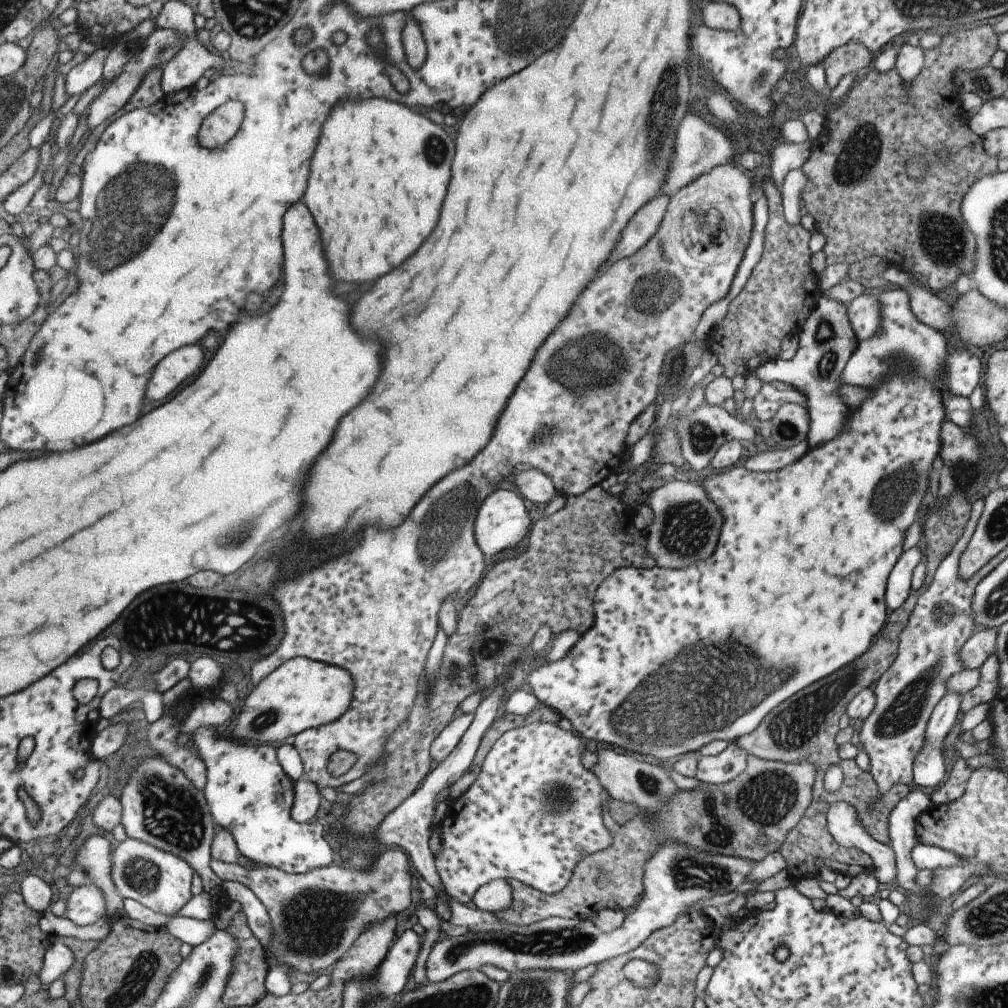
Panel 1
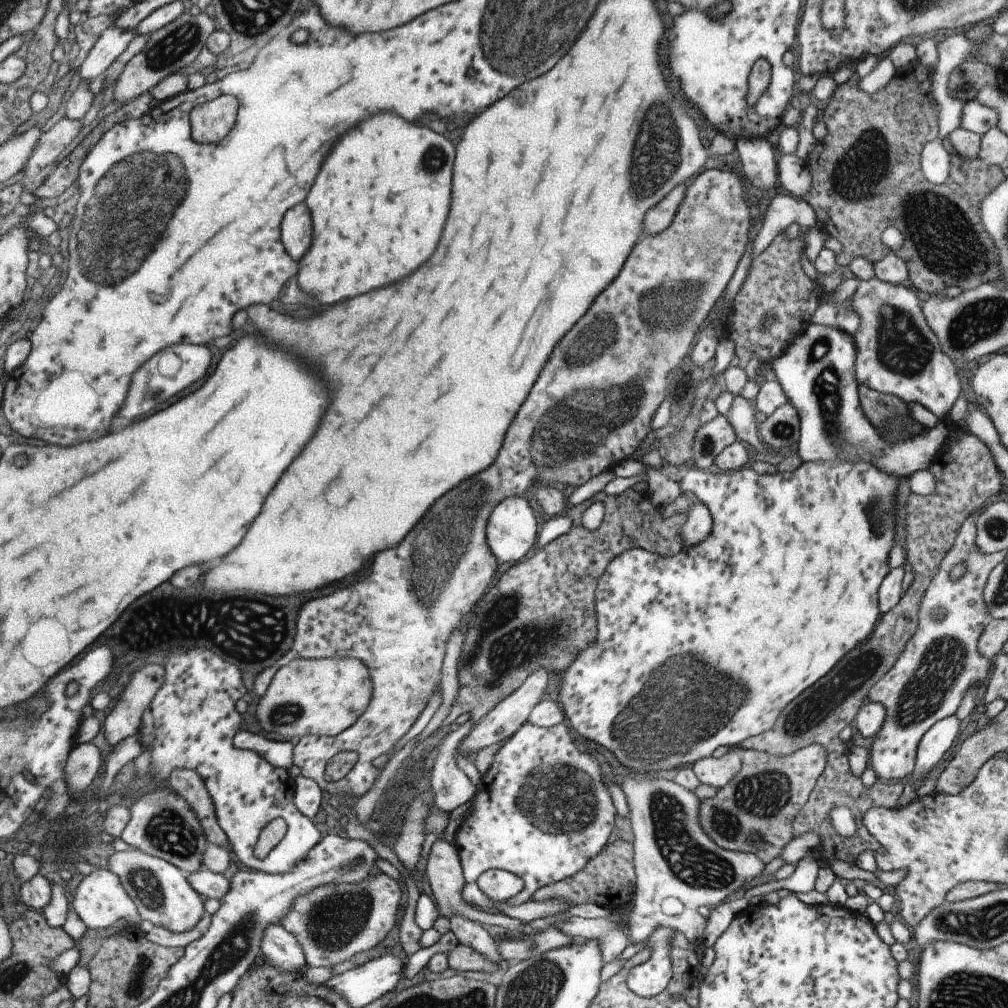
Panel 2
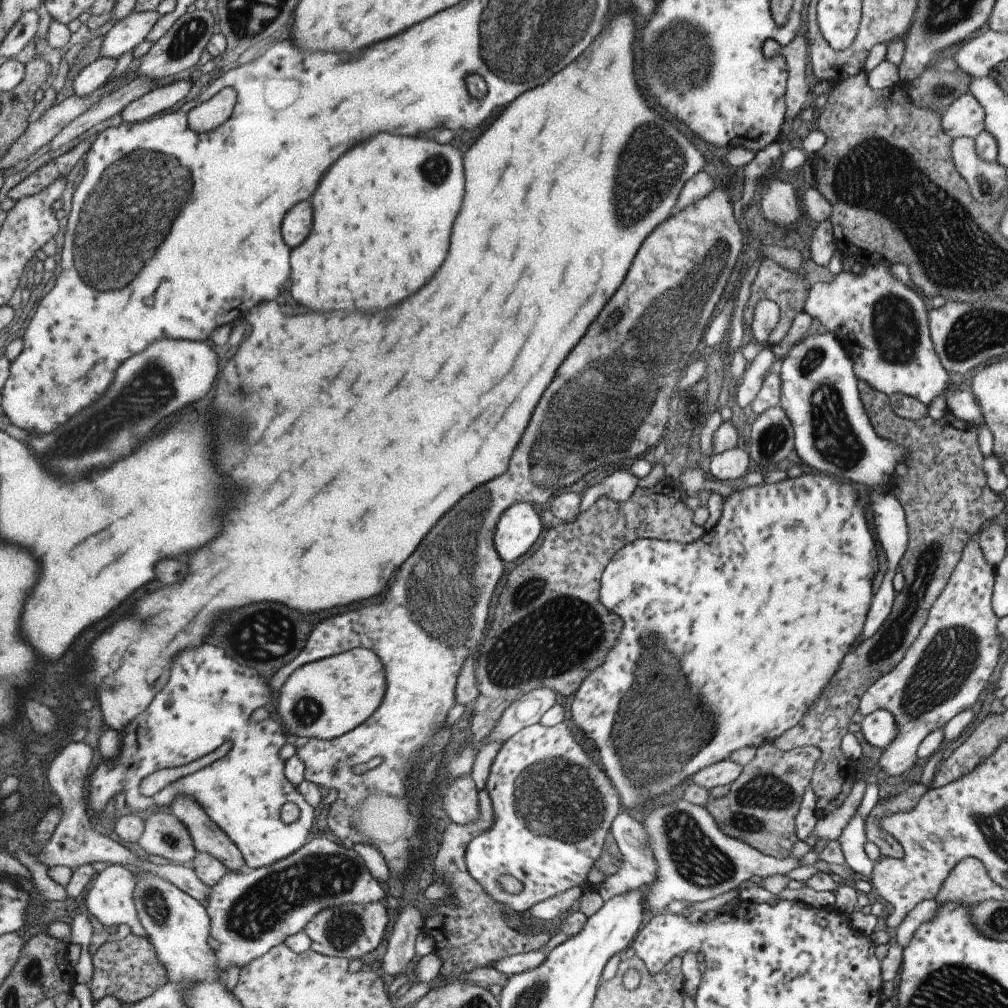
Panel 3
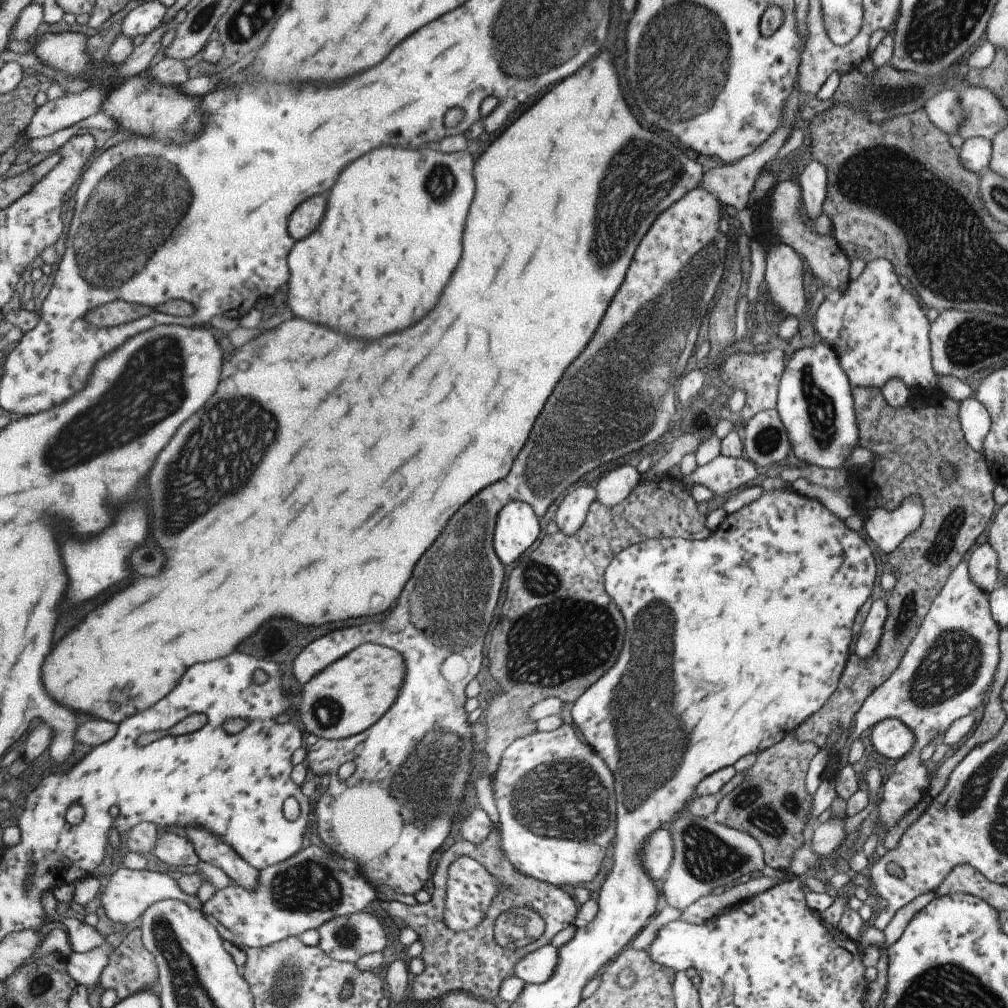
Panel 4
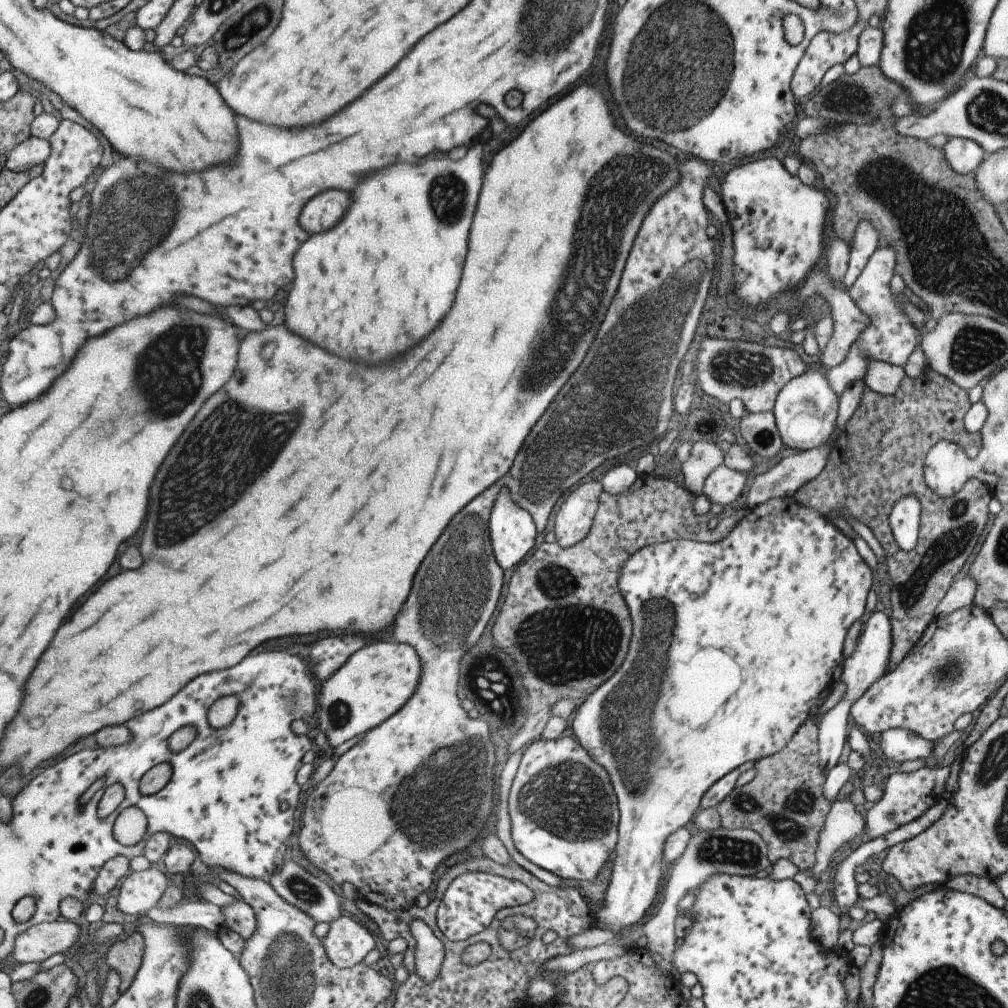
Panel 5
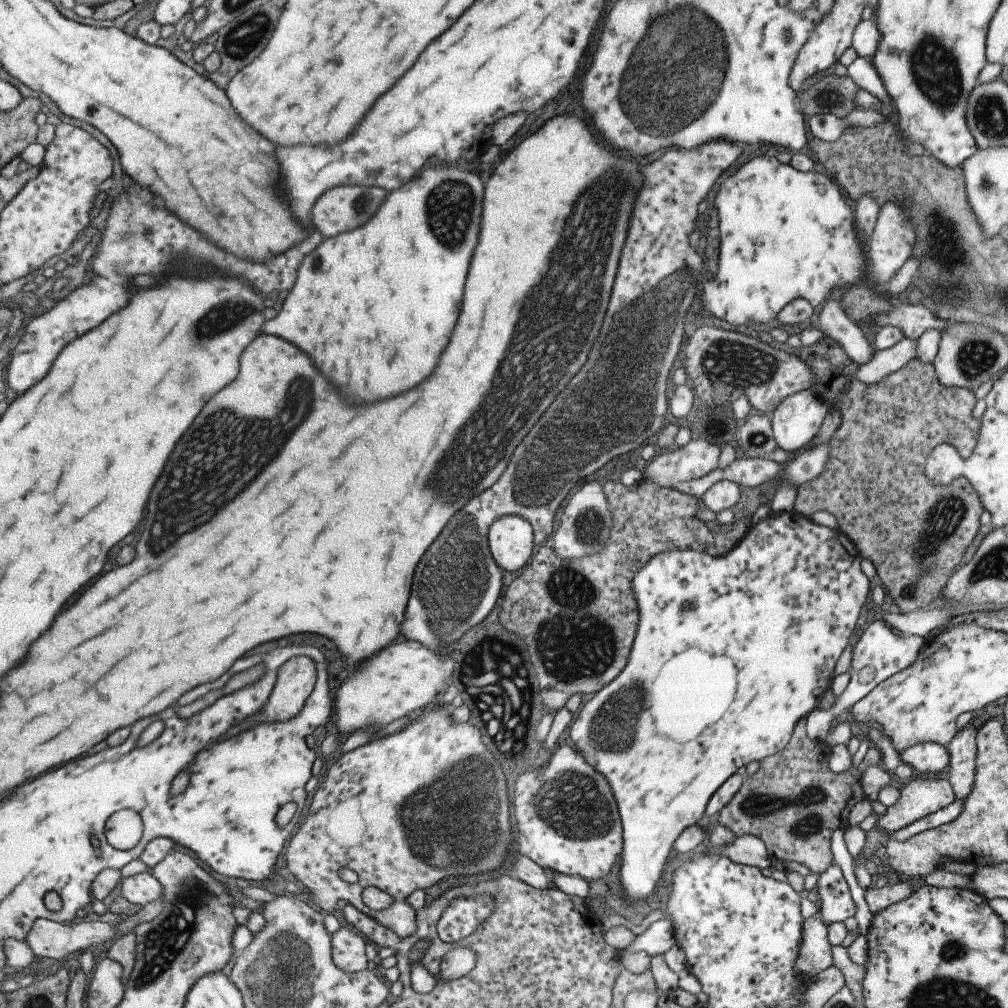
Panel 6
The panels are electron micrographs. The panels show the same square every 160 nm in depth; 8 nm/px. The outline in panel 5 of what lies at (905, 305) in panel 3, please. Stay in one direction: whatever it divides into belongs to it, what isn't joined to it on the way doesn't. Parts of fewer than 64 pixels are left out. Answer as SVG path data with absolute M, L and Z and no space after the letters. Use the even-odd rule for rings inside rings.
M891 245L877 247L867 259L855 282L849 287L848 295L855 306L868 318L868 325L849 347L843 362L826 370L827 382L837 396L852 382L863 380L869 359L901 367L915 345L919 345L921 342L921 335L902 313L900 304L893 302L893 295L888 289L889 281L894 274L895 261L896 252Z

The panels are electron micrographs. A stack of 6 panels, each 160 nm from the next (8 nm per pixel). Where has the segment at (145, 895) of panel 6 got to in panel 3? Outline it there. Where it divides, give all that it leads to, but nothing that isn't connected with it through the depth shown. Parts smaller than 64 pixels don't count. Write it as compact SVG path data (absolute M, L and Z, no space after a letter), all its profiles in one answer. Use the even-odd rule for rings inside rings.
M110 865L101 867L97 878L91 882L90 887L84 891L83 908L93 917L97 918L106 928L109 926L121 927L123 924L131 926L132 933L143 938L148 938L143 924L139 920L139 912L136 906L136 887L138 875L127 870L125 866Z

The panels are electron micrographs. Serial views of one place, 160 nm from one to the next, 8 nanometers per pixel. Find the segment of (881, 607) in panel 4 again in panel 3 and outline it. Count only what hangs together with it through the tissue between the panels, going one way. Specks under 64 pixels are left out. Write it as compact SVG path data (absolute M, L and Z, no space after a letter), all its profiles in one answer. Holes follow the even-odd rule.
M888 567L885 570L879 588L873 594L873 600L871 600L871 606L869 606L863 630L861 630L862 639L869 638L869 636L875 634L885 621L885 618L891 613L896 593L892 587L892 579L895 573L896 568Z

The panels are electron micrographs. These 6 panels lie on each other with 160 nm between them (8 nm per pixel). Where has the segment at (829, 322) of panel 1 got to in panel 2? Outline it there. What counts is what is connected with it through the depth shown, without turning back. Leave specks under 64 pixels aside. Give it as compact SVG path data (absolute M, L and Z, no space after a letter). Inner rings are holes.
M809 323L777 358L772 359L770 376L781 385L795 409L798 435L794 448L801 462L845 460L871 463L877 470L896 479L928 468L930 460L948 436L938 421L926 434L888 441L867 420L860 407L854 375L855 348L849 334L839 328Z

